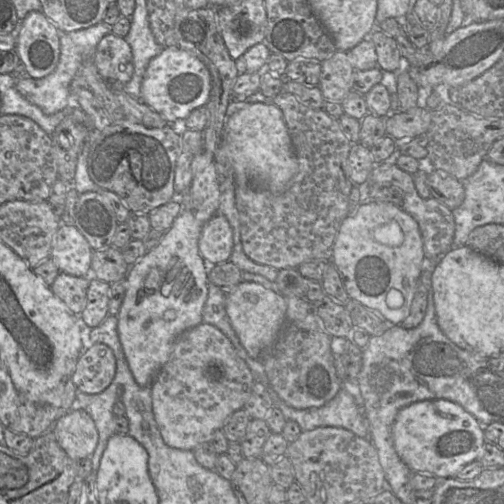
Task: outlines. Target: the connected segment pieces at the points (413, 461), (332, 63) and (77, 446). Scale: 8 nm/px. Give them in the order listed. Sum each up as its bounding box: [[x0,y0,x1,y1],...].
[[392,399,485,480],[319,51,360,103],[53,407,99,461]]

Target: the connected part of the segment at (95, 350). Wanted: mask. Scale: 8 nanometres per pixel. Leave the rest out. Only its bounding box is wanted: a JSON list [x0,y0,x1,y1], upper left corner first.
[72,343,116,394]

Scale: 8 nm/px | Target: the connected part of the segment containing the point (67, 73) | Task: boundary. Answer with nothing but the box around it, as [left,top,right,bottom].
[15,21,112,115]

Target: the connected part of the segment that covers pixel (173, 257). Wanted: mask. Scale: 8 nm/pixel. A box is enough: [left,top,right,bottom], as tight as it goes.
[117,150,220,387]

